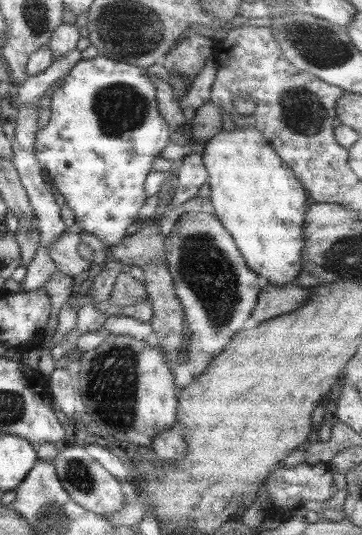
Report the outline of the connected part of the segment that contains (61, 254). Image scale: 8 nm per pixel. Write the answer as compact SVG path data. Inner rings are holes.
M81 224L67 226L63 235L49 245L49 258L53 259L58 271L69 278L83 277L90 270L90 262L81 257L78 245L81 243Z

